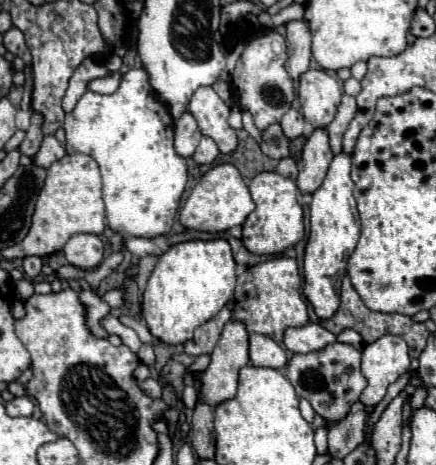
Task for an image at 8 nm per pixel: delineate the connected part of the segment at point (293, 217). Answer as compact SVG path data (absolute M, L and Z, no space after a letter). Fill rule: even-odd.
M259 173L249 185L255 201L255 211L243 223L243 245L255 255L275 255L287 247L293 247L305 237L303 207L297 201L297 185L289 177L279 173Z

